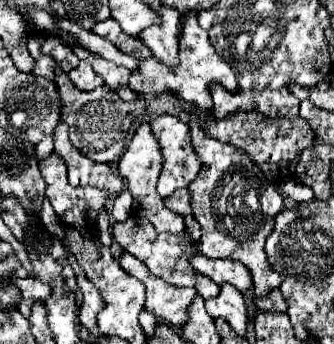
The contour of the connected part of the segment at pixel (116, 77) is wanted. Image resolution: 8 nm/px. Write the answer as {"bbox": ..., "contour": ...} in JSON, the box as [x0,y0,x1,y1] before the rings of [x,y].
{"bbox":[85,55,137,101],"contour":[[[85,55],[85,59],[91,63],[91,67],[95,69],[95,73],[99,73],[105,81],[107,87],[111,87],[123,101],[131,101],[137,97],[137,93],[133,93],[129,87],[127,87],[127,81],[131,77],[131,71],[111,63],[111,61],[105,61],[97,55]]]}

